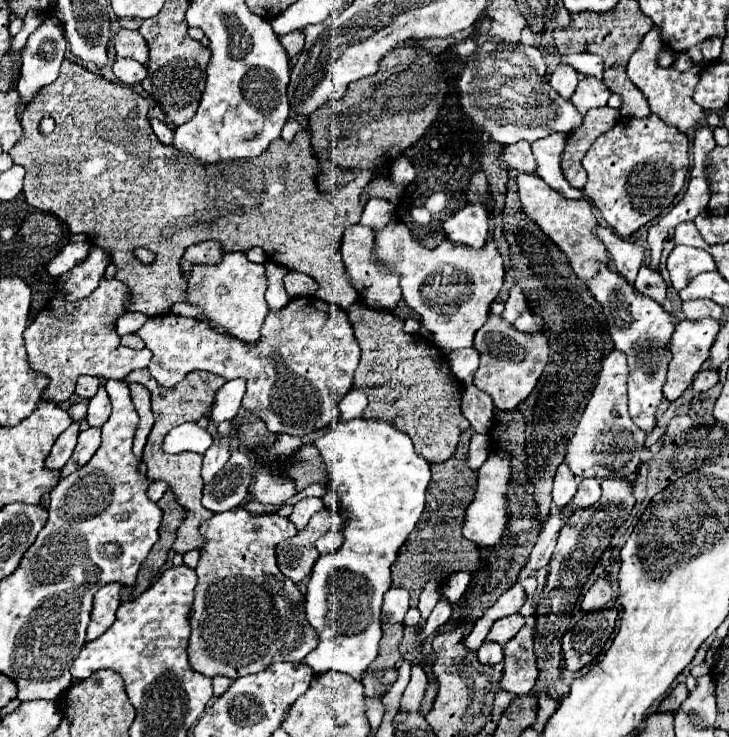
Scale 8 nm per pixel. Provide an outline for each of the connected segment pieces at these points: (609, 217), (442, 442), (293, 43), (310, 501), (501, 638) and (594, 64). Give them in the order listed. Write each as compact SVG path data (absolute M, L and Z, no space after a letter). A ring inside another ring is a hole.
M654 113L644 119L620 117L610 131L594 141L582 159L588 175L584 193L602 213L608 227L628 237L672 205L684 187L688 165L688 137L676 127L666 125Z
M354 303L346 311L348 311L350 323L354 327L354 335L362 347L362 357L360 357L360 365L356 369L354 385L362 387L368 395L368 405L364 409L364 417L394 423L402 433L410 435L416 453L420 457L424 457L428 463L446 461L454 453L460 433L470 425L468 419L460 411L462 385L452 375L448 359L428 339L424 339L420 335L404 333L404 321L390 311L370 309L362 303Z
M300 31L280 35L278 39L280 39L280 43L282 43L282 47L286 49L286 53L288 53L290 59L296 57L296 55L302 51L302 43L304 43L304 39L302 39L302 33L300 33Z
M304 497L302 501L298 501L298 503L294 505L292 515L290 515L288 519L294 523L294 527L296 527L298 531L302 531L302 529L308 525L310 517L316 515L322 507L324 507L324 501L322 501L320 497Z
M520 613L508 615L508 617L504 617L504 619L498 619L498 621L492 625L492 629L490 629L486 641L504 645L506 641L510 641L510 639L522 629L524 623L526 623L526 619L524 619Z
M578 53L578 55L562 55L566 65L572 65L578 73L602 79L602 59L592 53Z

